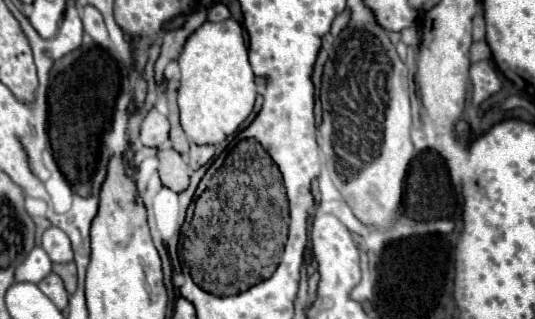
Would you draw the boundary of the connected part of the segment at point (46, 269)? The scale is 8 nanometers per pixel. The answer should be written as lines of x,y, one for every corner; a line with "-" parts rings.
34,247
26,261
16,269
18,283
40,283
52,271
52,261
42,247

